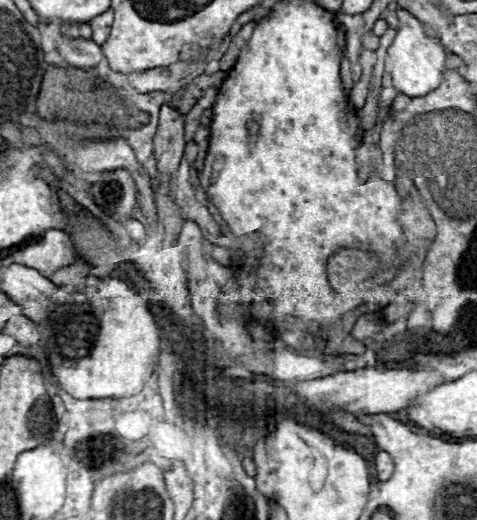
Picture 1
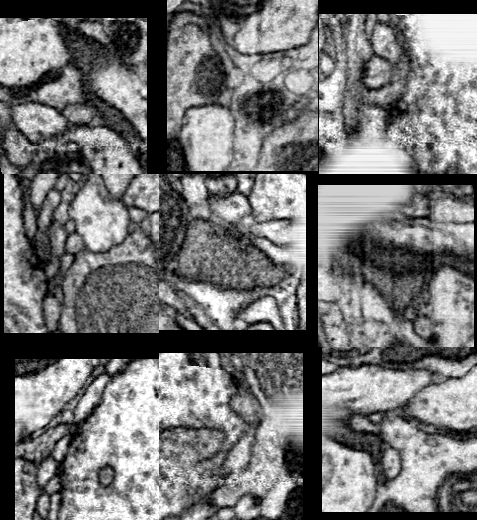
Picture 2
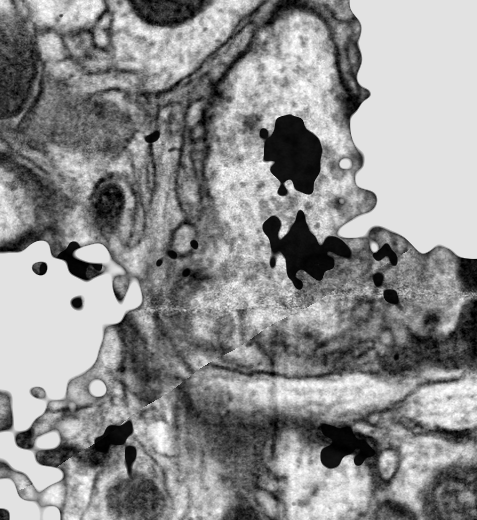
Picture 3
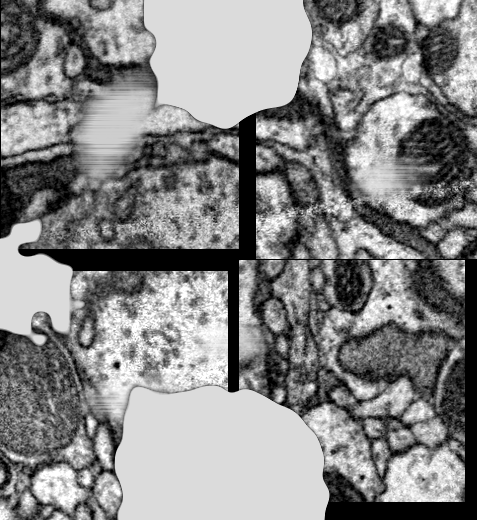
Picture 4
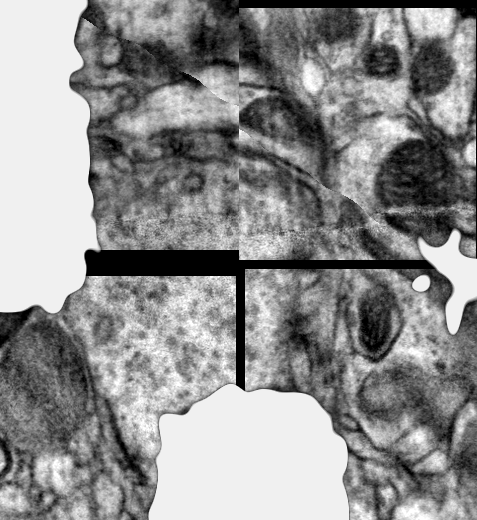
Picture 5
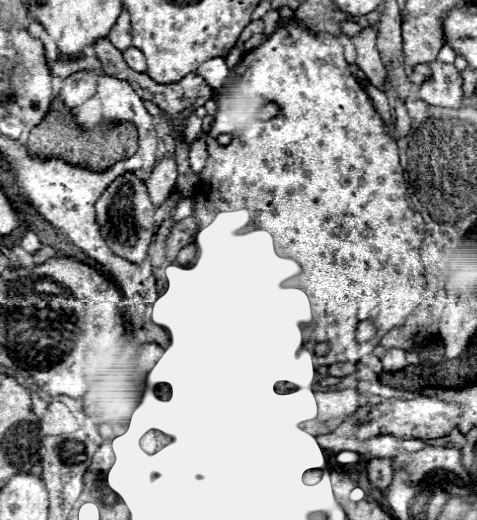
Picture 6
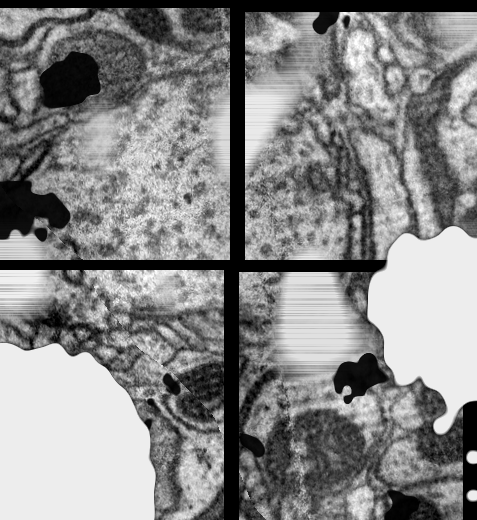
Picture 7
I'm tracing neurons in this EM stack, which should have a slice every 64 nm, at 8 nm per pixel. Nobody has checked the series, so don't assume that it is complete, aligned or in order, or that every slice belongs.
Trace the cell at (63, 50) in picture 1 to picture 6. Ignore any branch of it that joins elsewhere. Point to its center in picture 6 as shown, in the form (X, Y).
(136, 61)

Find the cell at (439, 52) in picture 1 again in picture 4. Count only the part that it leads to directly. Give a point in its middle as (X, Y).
(56, 483)

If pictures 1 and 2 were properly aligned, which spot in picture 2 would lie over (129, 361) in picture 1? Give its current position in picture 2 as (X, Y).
(297, 16)

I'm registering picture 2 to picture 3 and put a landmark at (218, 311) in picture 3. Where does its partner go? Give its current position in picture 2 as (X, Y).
(408, 144)

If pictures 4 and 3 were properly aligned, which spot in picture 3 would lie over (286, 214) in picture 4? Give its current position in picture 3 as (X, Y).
(187, 306)

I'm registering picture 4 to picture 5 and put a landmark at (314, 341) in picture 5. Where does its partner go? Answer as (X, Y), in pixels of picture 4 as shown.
(291, 301)

